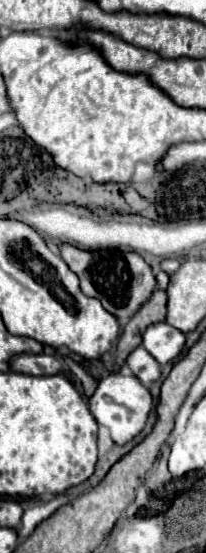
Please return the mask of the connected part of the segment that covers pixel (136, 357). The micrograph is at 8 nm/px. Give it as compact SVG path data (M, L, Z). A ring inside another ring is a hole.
M137 347L129 357L127 357L127 367L133 371L133 375L145 385L149 387L153 381L159 379L161 369L157 365L157 361L153 361L153 357L149 357L149 353L145 353L145 349Z

